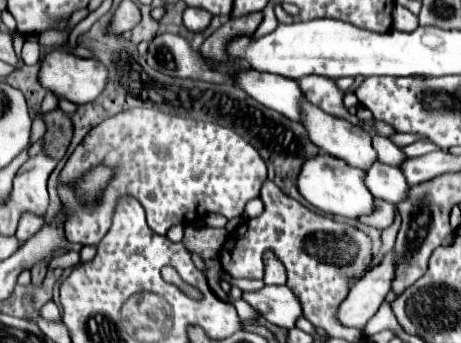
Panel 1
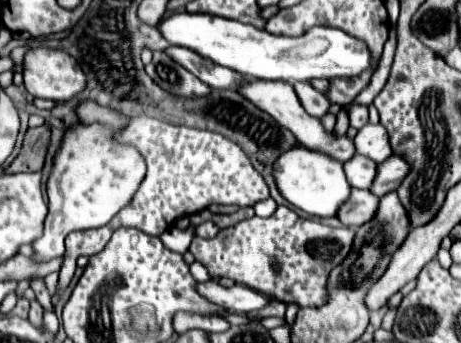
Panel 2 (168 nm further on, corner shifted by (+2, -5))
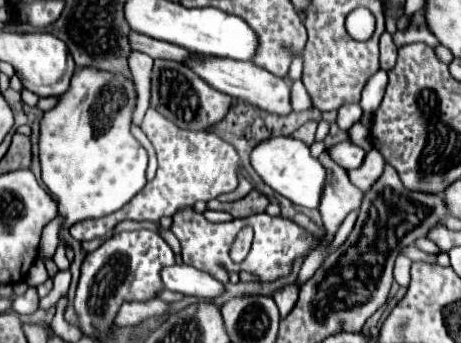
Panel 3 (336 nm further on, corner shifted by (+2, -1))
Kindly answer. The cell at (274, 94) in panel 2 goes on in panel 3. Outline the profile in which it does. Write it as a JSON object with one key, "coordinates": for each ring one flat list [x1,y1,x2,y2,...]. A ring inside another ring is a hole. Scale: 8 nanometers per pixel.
{"coordinates":[[198,55,198,59,194,59,194,63,184,63,186,67,190,67,202,81,206,81,210,87,252,103,260,109,266,109,270,113,278,113,278,115,288,115,292,111,290,107,290,85,286,79,280,79,272,73,268,73,266,69,260,69,256,65,252,65,250,61,236,61,236,59,218,59,212,55]]}

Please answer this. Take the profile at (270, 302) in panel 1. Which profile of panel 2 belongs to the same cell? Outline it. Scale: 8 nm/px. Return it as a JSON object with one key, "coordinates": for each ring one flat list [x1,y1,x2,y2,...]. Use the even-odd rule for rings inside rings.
{"coordinates":[[208,281,208,283,198,283,198,291,212,303,238,313,252,313,270,305,270,299,264,293,248,289,246,285,222,287,218,285,218,281]]}

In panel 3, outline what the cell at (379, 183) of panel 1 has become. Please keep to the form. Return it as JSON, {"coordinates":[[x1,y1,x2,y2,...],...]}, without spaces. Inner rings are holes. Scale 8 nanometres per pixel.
{"coordinates":[[342,141,326,149,326,153,342,167,342,169,356,169,362,165,366,151,354,145,352,141]]}

